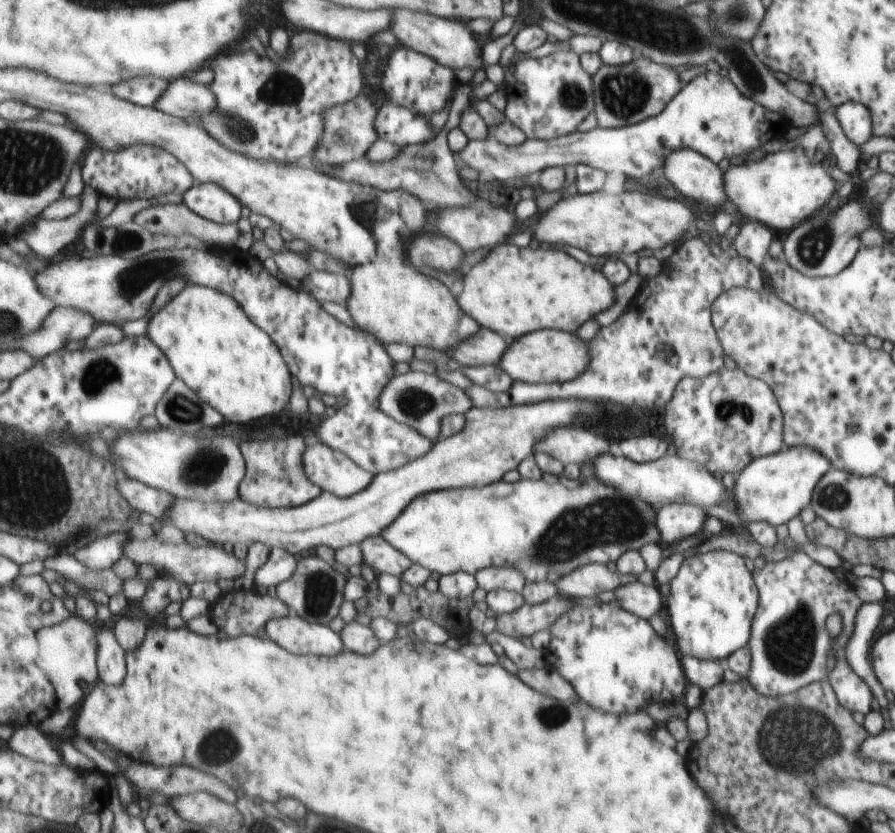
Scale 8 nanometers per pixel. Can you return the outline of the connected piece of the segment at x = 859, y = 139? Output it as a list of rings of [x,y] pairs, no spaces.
[[[842,101],[833,112],[843,135],[856,147],[872,137],[872,118],[865,106],[854,101]]]

